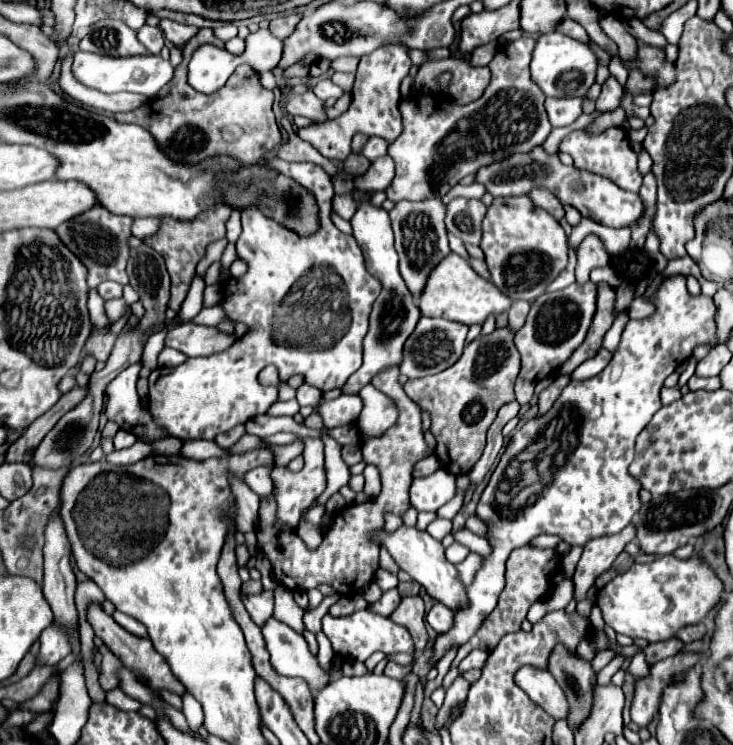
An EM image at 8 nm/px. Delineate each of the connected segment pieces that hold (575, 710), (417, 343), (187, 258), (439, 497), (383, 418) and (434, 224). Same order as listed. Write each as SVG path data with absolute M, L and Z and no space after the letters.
M556 647L550 657L550 673L568 697L568 725L576 729L592 709L592 693L596 685L592 667L588 661L580 661L576 655L570 655L564 647Z
M420 317L414 333L408 337L404 345L404 361L400 365L400 373L406 375L408 379L414 377L426 377L444 371L446 367L454 365L458 357L462 355L464 343L466 343L466 333L468 325L456 323L456 321L446 321L446 319L432 319L432 317Z
M210 207L210 211L202 211L202 215L198 215L198 219L192 219L192 221L178 221L178 219L160 219L160 229L142 239L148 247L156 249L164 259L166 259L166 267L168 267L168 273L172 277L172 297L170 297L170 307L174 311L180 311L182 307L182 301L186 299L186 293L188 293L188 287L190 287L190 281L196 273L196 265L198 261L204 257L206 253L206 247L212 243L212 241L218 241L224 237L226 233L226 221L230 217L232 209L230 207Z
M438 469L434 475L414 479L410 487L410 503L416 511L438 511L454 497L454 475Z
M374 385L362 387L362 391L358 395L364 403L364 409L356 421L362 439L378 437L396 423L398 409L396 409L394 401L390 397L386 397L384 393L380 393Z
M404 199L390 211L390 221L396 237L396 253L400 257L400 273L414 297L422 293L430 271L450 253L444 217L446 205L442 203L442 199L424 199L418 203L410 203Z

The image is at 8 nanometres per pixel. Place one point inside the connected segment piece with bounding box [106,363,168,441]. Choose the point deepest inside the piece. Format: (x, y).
(124, 407)

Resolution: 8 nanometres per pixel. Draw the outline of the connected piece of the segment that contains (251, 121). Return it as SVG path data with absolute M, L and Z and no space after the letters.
M200 29L198 35L190 39L182 49L184 61L174 71L172 93L168 97L156 99L156 109L152 101L148 101L146 105L130 113L116 113L114 119L122 123L134 123L150 131L152 137L158 141L158 147L162 147L162 151L166 151L166 155L170 155L170 159L174 161L196 165L202 159L226 155L236 159L240 167L250 167L264 159L268 151L280 145L280 129L272 113L274 93L260 85L258 73L250 65L240 65L228 79L228 83L216 93L196 93L196 89L192 89L186 81L188 61L192 53L204 43L224 45L224 41L220 41L212 29Z

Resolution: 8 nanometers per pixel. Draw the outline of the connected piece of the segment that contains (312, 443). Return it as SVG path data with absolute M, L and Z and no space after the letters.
M304 439L304 443L306 443L306 447L304 447L302 471L287 472L287 468L275 467L271 473L272 481L274 481L272 493L278 503L278 519L280 519L280 523L288 523L288 527L298 527L302 511L312 505L312 502L324 491L327 484L323 467L323 443L320 439Z

